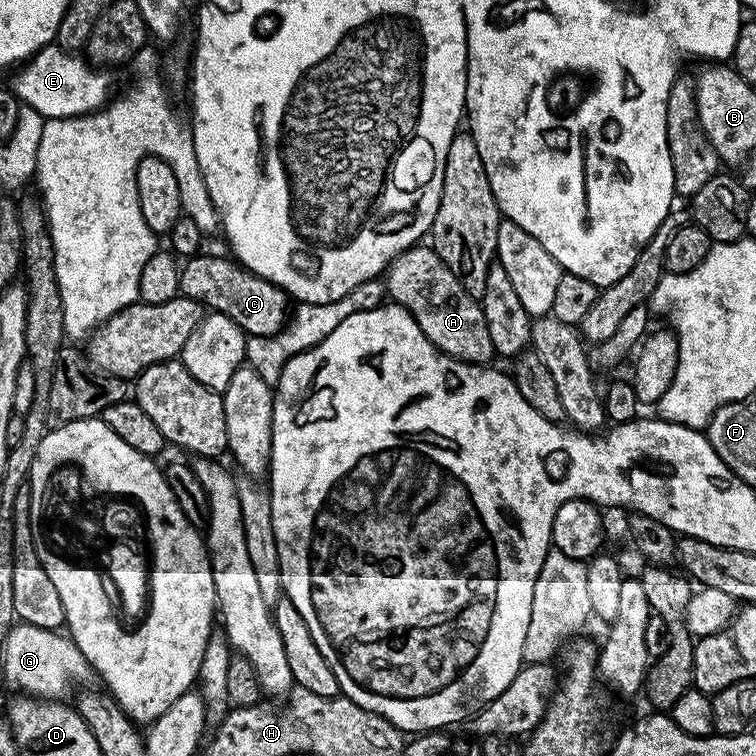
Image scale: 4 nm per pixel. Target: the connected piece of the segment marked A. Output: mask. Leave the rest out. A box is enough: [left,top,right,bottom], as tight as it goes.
[386,246,494,364]

